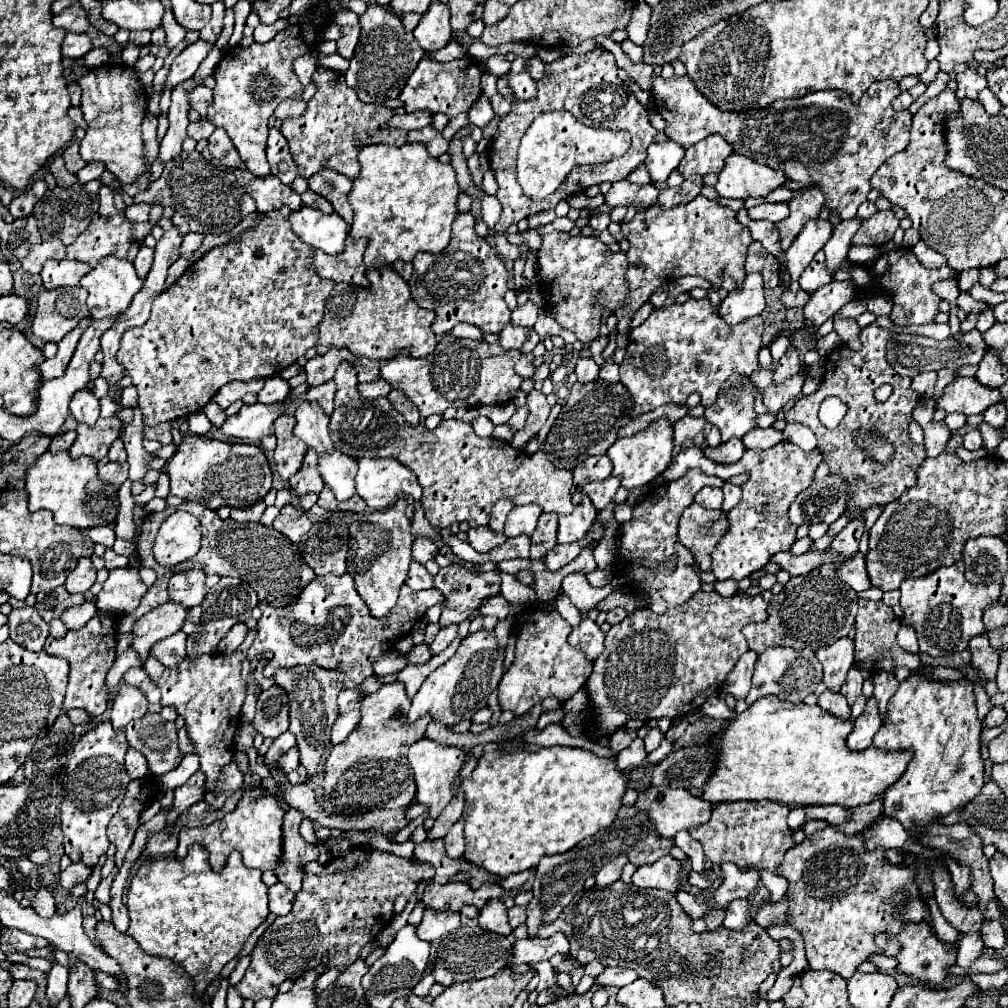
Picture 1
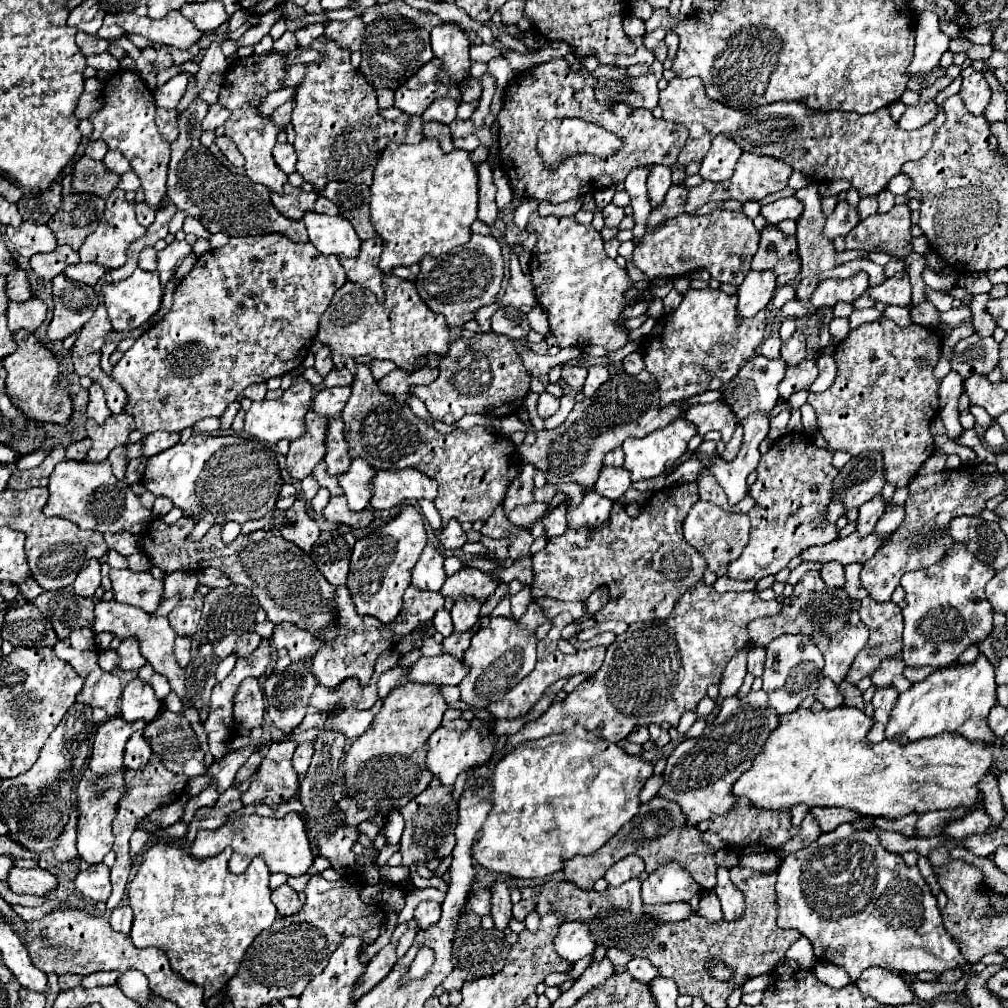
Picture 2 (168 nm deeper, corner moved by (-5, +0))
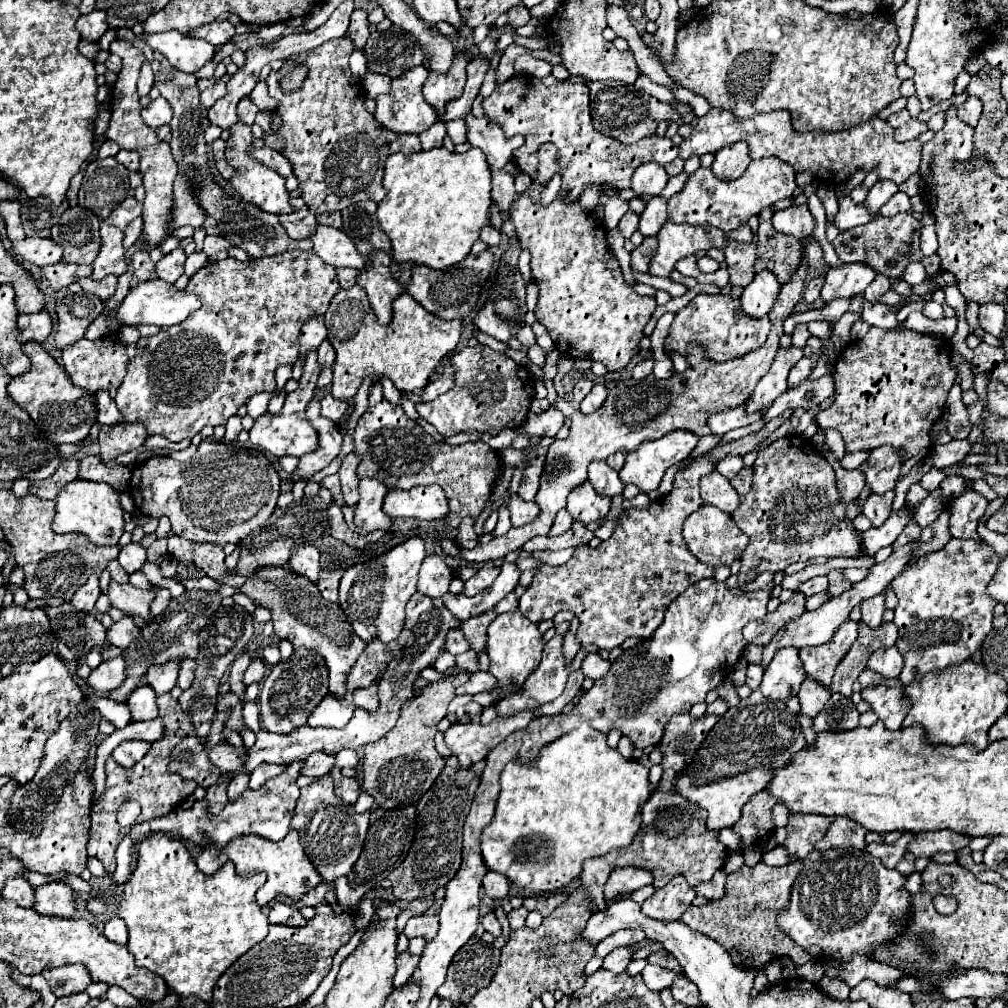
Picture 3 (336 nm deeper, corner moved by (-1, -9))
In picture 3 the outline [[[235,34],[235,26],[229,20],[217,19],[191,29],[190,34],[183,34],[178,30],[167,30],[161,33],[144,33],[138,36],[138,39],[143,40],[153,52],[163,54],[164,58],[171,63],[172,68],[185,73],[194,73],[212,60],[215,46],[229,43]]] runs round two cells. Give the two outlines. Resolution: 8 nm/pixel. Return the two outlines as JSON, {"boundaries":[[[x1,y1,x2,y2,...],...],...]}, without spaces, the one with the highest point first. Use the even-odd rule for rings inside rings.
{"boundaries":[[[218,19,190,31,190,36,206,40,213,47,229,43,235,34,235,26,229,20]],[[178,30,144,33,138,39,143,40,153,52,163,54,172,68,185,73,196,72,214,56,214,47,209,42]]]}

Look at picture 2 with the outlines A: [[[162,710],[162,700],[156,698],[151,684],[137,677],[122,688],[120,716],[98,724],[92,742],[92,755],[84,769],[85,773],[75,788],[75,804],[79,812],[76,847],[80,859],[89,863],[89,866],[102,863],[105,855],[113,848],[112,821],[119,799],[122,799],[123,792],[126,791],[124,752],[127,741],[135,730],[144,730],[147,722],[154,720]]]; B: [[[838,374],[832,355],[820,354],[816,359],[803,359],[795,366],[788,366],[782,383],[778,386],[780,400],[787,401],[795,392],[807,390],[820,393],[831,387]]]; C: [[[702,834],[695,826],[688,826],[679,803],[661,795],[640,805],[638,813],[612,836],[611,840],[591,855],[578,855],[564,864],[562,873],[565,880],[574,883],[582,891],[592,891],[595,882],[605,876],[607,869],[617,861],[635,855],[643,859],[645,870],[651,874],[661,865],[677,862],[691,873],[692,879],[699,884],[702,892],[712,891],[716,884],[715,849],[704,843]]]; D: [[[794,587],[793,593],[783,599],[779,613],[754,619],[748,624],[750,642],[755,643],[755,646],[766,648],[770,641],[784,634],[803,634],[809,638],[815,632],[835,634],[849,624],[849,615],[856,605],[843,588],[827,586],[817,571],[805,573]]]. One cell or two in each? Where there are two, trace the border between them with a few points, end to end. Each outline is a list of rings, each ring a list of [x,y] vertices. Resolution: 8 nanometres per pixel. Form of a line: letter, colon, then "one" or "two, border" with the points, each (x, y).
A: two, border (119, 716), (129, 722), (138, 719), (143, 719), (146, 722)
B: two, border (816, 360), (818, 374), (806, 389)
C: one
D: one

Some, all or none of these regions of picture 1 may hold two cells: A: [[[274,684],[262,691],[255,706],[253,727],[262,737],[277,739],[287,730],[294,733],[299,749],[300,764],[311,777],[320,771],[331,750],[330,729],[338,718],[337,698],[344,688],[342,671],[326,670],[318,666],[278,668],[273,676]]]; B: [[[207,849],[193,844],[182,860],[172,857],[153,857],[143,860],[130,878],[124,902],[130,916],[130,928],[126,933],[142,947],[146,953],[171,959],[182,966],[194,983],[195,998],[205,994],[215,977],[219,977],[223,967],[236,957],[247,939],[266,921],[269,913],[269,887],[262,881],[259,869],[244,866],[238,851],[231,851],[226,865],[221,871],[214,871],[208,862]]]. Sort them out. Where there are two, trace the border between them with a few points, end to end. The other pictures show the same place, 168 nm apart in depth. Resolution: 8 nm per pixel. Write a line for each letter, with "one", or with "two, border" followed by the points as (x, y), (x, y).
A: two, border (275, 685), (277, 684), (288, 696), (289, 729)
B: one

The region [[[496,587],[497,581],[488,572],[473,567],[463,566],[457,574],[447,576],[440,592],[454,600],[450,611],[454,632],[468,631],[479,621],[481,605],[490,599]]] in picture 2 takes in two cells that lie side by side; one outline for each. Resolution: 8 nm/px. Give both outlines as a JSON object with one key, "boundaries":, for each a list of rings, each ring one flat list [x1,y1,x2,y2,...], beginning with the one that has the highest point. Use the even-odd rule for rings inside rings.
{"boundaries":[[[463,566,461,571,451,577,447,576,445,584,440,592,445,598,456,600,462,597,472,597,480,603,490,599,498,587,497,581,488,575,488,572]],[[472,597,457,598,454,603,450,611,454,632,468,631,479,621,482,603]]]}

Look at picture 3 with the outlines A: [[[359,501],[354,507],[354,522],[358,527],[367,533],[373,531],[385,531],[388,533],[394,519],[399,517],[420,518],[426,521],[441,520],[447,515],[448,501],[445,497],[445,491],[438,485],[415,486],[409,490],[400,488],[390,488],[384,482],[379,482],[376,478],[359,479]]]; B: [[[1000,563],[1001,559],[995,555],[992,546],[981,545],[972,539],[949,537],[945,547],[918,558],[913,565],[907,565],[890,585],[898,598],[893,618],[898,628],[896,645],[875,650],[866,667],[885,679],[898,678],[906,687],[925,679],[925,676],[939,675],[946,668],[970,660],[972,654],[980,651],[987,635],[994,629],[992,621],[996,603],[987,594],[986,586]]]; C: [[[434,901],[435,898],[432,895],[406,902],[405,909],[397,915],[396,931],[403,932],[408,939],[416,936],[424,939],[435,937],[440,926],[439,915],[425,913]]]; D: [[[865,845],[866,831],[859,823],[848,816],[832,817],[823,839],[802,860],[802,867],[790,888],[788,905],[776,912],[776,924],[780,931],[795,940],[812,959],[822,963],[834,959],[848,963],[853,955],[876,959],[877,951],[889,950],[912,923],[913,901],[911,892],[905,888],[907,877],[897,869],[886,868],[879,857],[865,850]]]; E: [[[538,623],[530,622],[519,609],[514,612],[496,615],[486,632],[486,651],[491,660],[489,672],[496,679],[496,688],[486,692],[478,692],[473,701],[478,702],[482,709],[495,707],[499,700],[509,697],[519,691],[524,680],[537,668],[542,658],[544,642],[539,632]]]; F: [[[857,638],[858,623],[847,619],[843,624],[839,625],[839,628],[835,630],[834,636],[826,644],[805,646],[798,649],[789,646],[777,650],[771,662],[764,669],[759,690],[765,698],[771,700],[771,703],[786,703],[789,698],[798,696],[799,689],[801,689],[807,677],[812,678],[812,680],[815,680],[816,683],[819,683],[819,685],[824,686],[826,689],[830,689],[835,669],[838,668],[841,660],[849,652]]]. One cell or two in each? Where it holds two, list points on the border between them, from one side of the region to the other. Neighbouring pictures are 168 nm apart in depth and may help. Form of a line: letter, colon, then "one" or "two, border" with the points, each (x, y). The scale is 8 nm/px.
A: two, border (388, 489), (382, 499), (381, 508), (393, 519)
B: two, border (896, 644), (896, 648), (902, 657), (902, 665), (898, 677)
C: two, border (424, 913), (415, 914), (404, 925), (402, 931)
D: two, border (815, 849), (822, 850), (835, 846), (854, 846), (864, 849)
E: one
F: two, border (798, 648), (798, 655), (804, 667), (804, 672), (808, 676)

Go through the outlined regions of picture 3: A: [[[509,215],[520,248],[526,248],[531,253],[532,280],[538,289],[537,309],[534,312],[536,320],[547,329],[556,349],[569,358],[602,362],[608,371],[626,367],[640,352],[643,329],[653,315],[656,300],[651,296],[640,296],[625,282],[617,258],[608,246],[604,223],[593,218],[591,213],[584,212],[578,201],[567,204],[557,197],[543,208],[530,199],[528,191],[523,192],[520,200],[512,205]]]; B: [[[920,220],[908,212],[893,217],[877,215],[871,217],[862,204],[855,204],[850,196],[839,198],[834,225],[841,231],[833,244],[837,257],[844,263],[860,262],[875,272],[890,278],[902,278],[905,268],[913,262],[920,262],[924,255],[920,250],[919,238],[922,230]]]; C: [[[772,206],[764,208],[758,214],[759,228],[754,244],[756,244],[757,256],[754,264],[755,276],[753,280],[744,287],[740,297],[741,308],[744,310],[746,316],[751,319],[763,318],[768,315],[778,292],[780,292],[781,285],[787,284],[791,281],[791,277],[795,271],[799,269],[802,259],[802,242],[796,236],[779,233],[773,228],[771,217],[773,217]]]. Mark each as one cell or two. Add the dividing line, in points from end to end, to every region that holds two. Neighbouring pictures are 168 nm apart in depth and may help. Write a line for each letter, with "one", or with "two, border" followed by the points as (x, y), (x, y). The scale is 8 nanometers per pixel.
A: one
B: two, border (872, 217), (864, 224), (841, 232)
C: two, border (755, 273), (762, 269), (769, 270), (781, 284)

